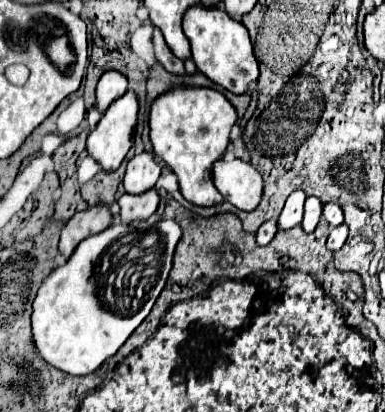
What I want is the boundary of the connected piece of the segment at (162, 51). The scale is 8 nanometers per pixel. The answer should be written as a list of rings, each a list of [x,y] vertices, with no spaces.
[[[155,27],[153,31],[153,45],[155,45],[155,57],[157,61],[171,73],[177,73],[177,75],[183,75],[185,69],[183,69],[183,61],[179,57],[173,55],[173,51],[169,49],[169,45],[165,43],[163,39],[163,33]]]

